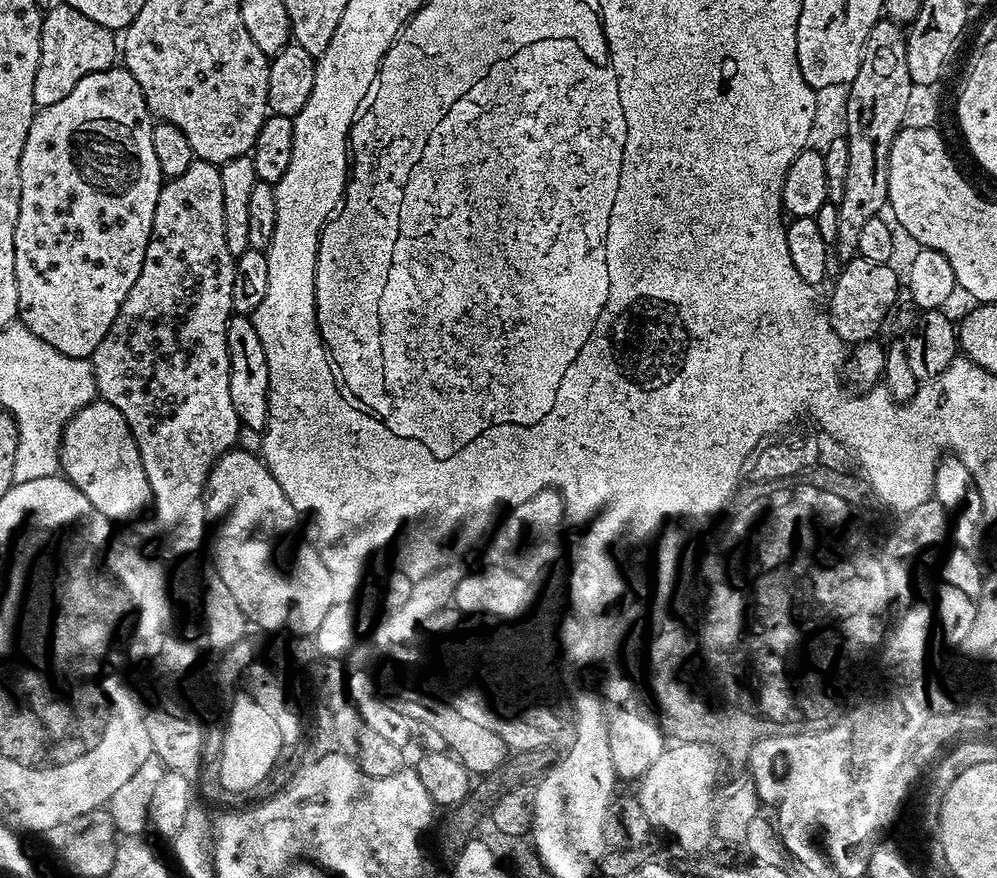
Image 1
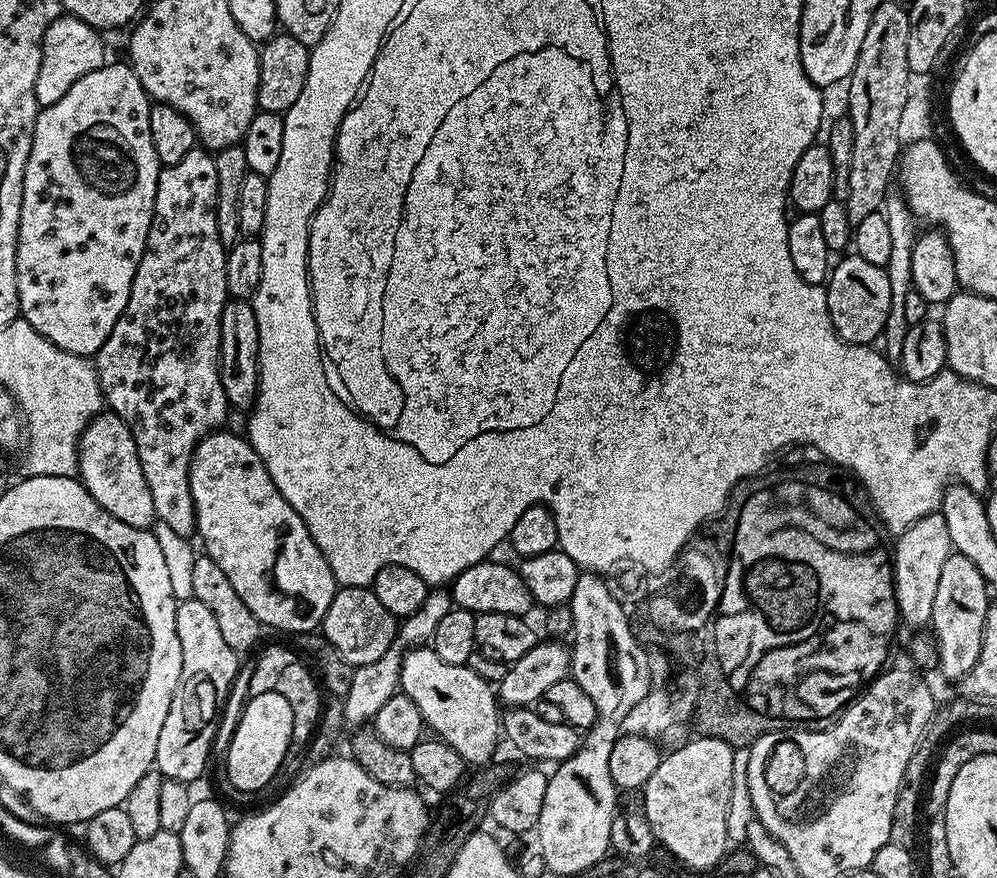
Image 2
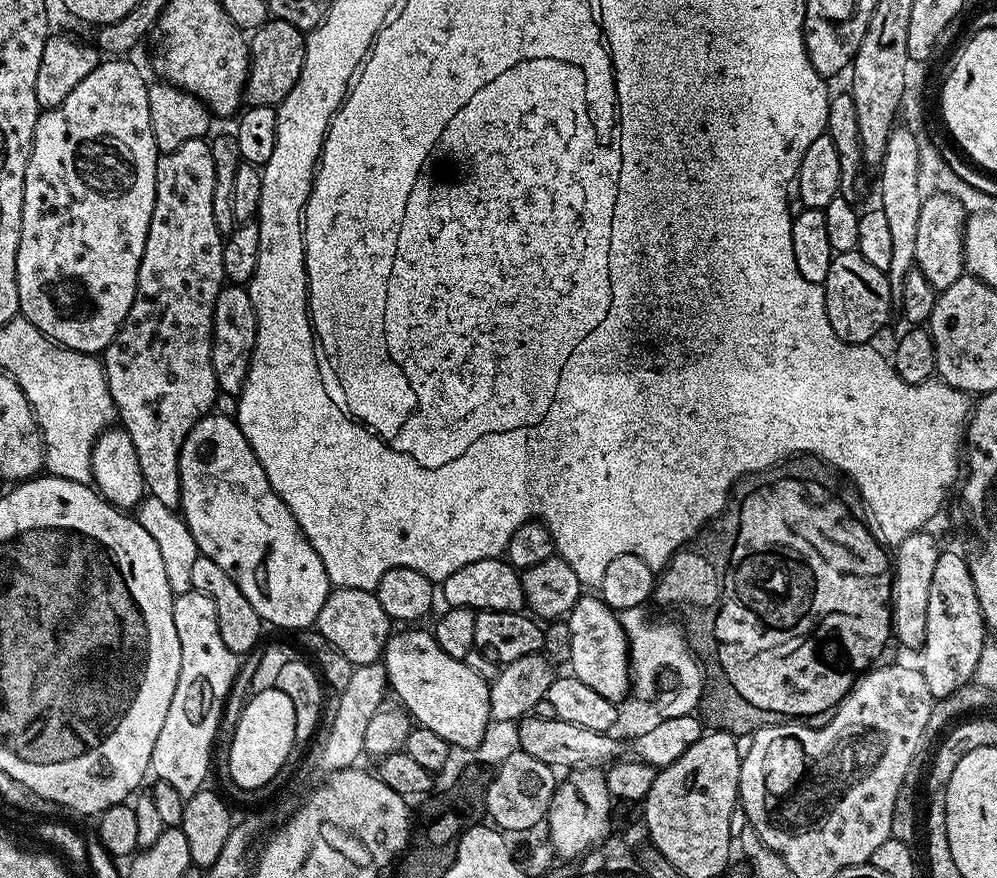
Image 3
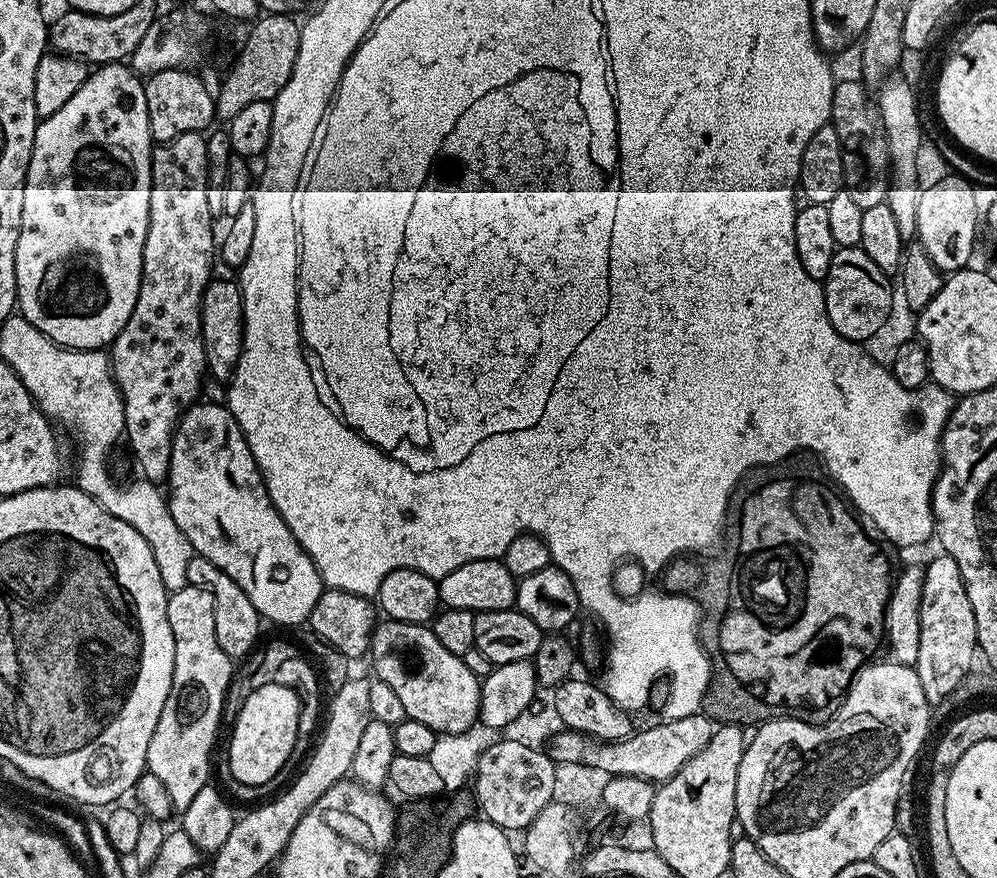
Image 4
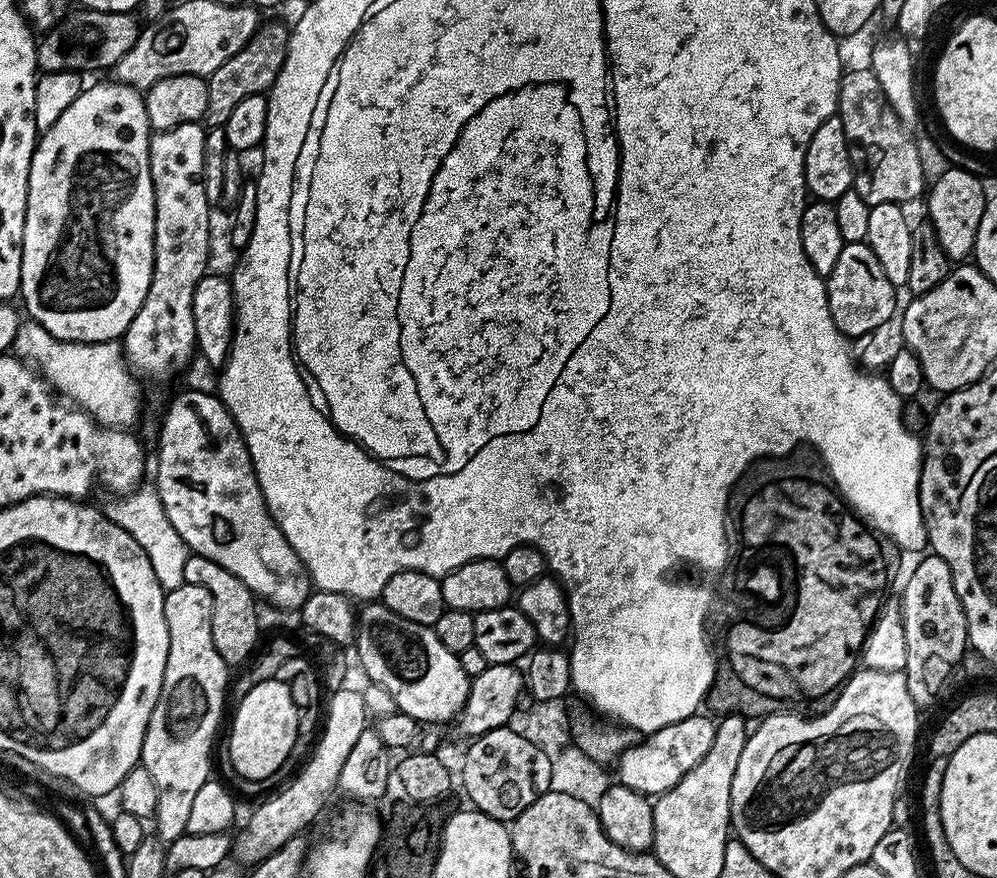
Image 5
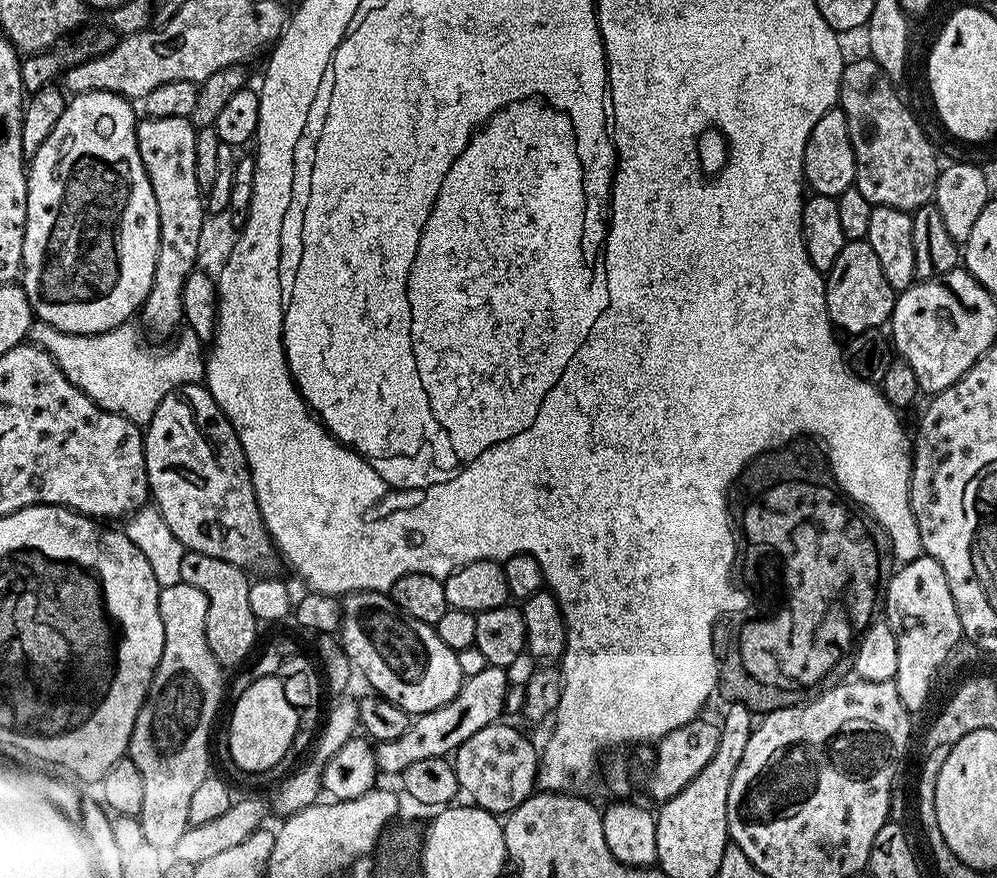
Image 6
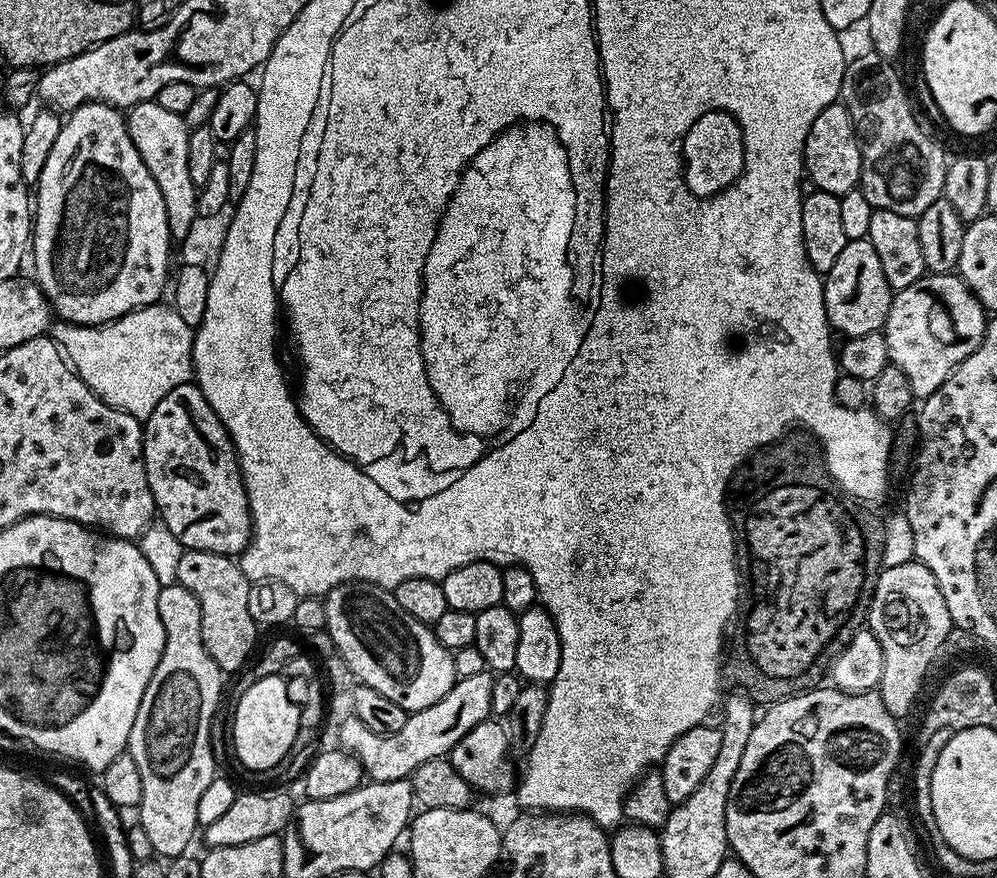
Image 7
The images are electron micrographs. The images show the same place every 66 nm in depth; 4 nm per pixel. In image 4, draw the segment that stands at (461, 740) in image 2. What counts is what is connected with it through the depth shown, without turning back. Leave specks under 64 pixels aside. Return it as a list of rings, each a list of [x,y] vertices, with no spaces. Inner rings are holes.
[[[381,619],[372,631],[371,660],[377,678],[396,695],[407,719],[422,722],[438,734],[465,732],[477,723],[477,705],[464,695],[479,693],[481,681],[466,670],[461,657],[450,654],[434,638],[431,627]]]

